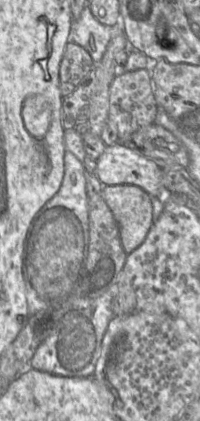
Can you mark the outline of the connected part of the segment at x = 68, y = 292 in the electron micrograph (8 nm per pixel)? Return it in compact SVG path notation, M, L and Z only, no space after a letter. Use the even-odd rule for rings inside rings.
M70 152L64 153L64 177L58 192L41 208L34 218L27 241L25 257L25 285L29 315L52 309L53 328L35 351L32 369L65 377L92 377L101 353L102 340L113 318L114 287L95 298L84 296L79 288L80 272L89 249L89 210L86 193L85 169Z

